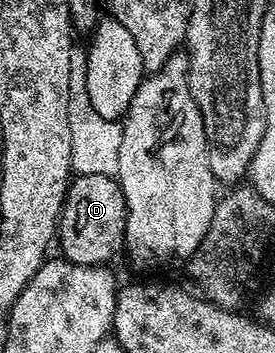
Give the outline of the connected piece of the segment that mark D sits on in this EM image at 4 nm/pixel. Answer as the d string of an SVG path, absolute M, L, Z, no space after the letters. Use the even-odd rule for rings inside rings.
M78 175L70 179L57 223L57 246L64 259L76 266L97 266L124 249L127 205L123 189L112 175Z

